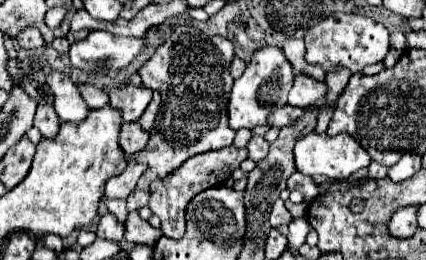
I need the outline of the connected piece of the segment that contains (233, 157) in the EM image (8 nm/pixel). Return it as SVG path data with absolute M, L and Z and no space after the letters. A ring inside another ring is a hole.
M226 146L222 150L212 150L206 154L198 154L194 158L188 158L178 170L174 170L174 174L162 182L154 182L150 192L150 210L160 218L160 230L164 232L164 236L168 238L182 238L184 234L184 210L188 206L188 202L202 190L224 184L232 172L240 166L240 162L246 158L246 150L242 148L234 148L234 146Z

